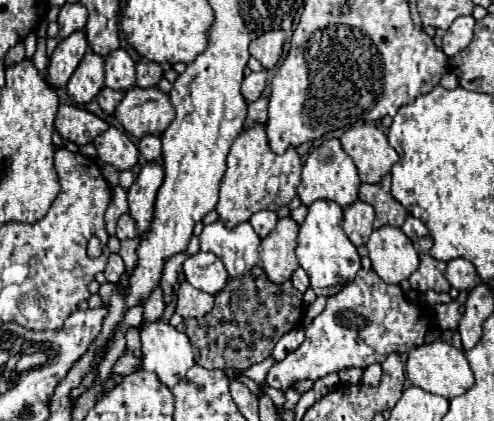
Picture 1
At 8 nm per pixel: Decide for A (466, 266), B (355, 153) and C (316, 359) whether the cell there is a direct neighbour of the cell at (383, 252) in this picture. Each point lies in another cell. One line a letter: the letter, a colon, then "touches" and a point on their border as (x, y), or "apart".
A: apart
B: apart
C: touches (382, 279)

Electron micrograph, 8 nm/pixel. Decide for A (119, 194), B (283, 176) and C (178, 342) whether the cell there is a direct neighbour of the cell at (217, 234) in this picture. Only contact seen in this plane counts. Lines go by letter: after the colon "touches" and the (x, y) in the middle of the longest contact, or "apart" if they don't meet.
A: apart
B: touches (232, 227)
C: apart

